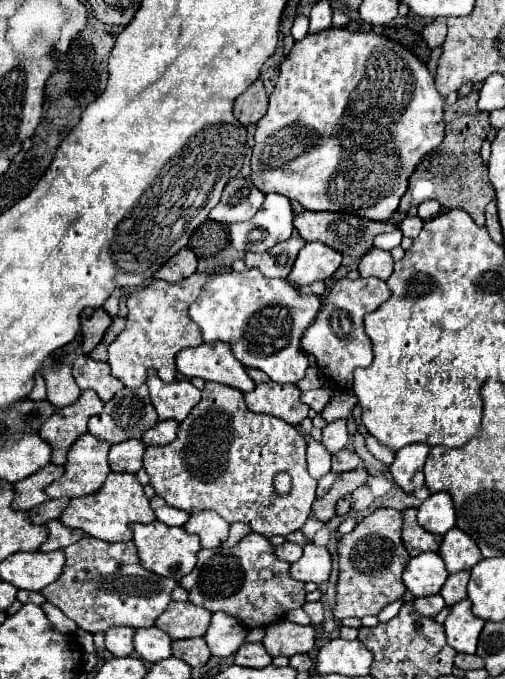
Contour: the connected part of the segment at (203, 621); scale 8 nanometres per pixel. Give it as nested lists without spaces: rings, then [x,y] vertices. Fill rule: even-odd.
[[[169,602],[167,610],[155,620],[155,626],[161,628],[171,640],[201,638],[209,626],[211,614],[191,602]]]

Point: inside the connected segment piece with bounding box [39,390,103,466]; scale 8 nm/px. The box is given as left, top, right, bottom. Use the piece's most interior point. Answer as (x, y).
(66, 425)

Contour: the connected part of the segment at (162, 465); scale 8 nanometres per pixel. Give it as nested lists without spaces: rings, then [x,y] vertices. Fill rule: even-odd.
[[[205,382],[203,398],[179,424],[177,438],[167,446],[145,448],[143,468],[149,474],[149,484],[155,488],[155,494],[163,498],[169,506],[185,510],[189,514],[213,510],[229,524],[243,522],[253,532],[271,538],[287,536],[295,530],[301,530],[301,526],[309,518],[317,482],[307,472],[305,450],[307,450],[305,440],[297,434],[297,430],[291,424],[269,414],[249,412],[245,408],[243,394],[231,386]],[[281,472],[287,472],[291,476],[291,490],[287,494],[279,494],[275,490],[275,476]]]

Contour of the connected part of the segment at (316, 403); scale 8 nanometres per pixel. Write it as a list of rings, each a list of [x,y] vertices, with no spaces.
[[[317,388],[317,390],[309,390],[309,392],[303,392],[301,394],[301,400],[311,406],[315,412],[321,412],[327,402],[329,402],[329,392],[325,388]]]

